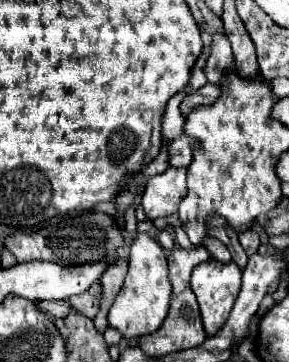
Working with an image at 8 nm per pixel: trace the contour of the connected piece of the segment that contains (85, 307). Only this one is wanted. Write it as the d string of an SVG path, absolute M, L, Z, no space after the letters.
M93 283L93 287L89 287L83 295L75 295L75 297L67 299L67 303L71 303L71 307L77 309L81 315L95 319L95 315L99 311L99 295L101 295L101 285Z

